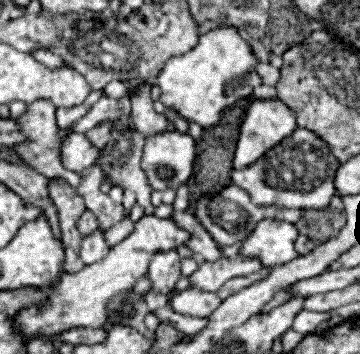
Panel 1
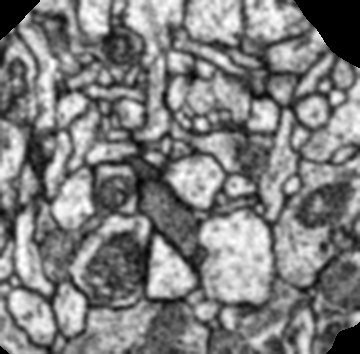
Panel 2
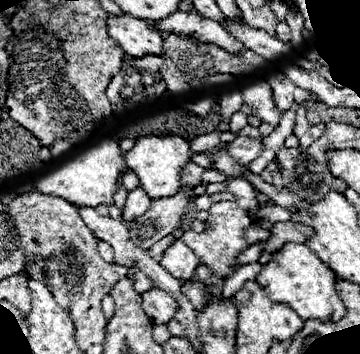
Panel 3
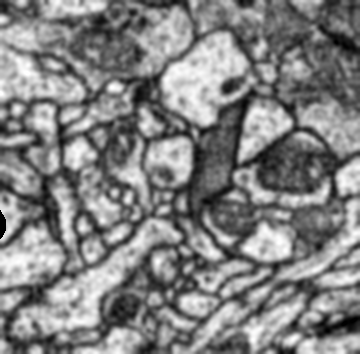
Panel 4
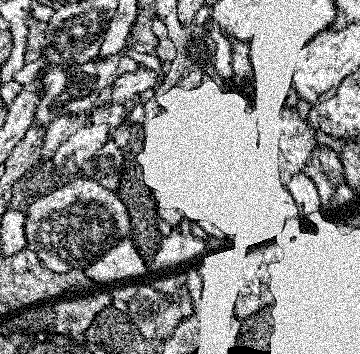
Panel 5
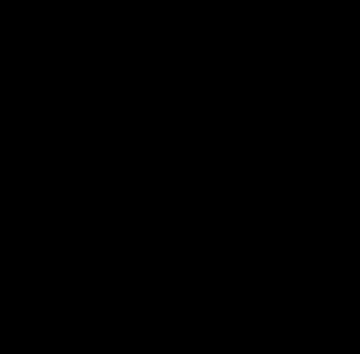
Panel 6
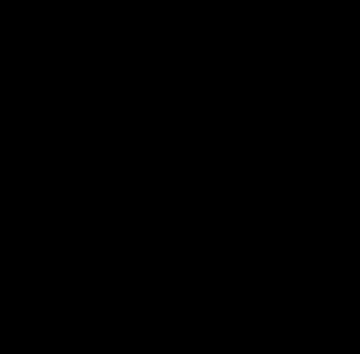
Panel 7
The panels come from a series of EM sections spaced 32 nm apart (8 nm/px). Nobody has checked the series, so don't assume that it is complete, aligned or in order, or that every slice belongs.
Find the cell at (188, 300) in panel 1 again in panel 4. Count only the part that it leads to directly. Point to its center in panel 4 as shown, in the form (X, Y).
(196, 304)

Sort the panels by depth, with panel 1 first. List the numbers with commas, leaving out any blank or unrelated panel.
1, 4, 2, 3, 5

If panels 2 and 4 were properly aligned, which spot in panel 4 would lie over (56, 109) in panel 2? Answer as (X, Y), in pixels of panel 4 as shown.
(208, 316)

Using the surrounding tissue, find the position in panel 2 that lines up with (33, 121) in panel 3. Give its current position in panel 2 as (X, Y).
(198, 344)

